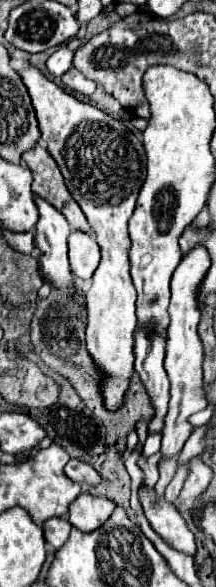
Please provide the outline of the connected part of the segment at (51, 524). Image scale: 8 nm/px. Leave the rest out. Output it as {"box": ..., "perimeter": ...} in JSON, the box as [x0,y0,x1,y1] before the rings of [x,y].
{"box":[41,517,71,549],"perimeter":[[[51,517],[51,519],[47,519],[47,521],[41,523],[41,529],[43,529],[45,541],[47,541],[53,549],[57,549],[57,547],[61,547],[63,539],[67,539],[71,525],[69,525],[63,517]]]}

